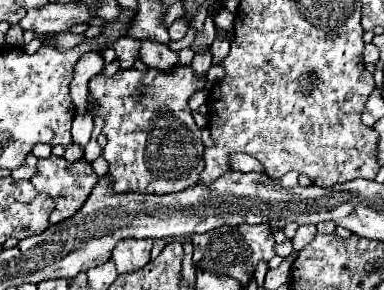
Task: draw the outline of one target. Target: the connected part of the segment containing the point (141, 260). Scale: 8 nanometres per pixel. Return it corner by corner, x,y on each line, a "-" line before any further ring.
152,239
148,241
120,241
112,253
118,273
134,273
150,261

